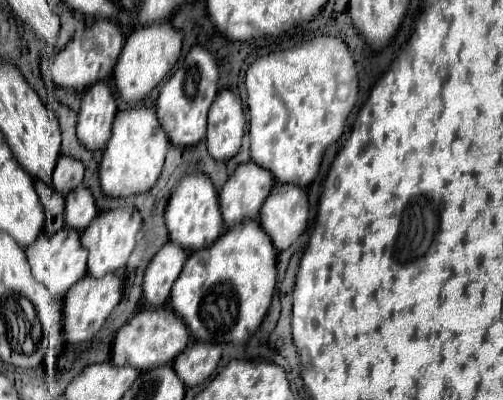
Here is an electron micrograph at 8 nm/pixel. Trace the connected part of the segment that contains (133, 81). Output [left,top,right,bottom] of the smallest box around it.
[114,21,182,103]

